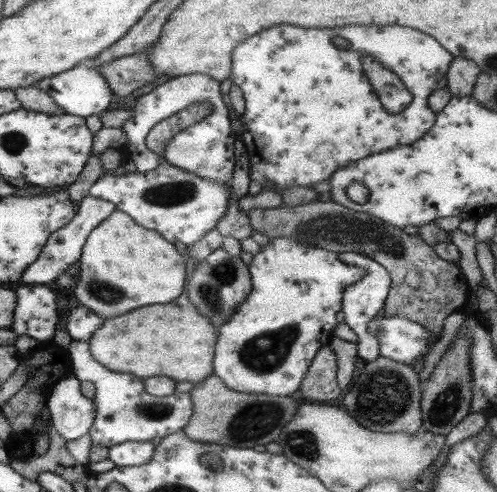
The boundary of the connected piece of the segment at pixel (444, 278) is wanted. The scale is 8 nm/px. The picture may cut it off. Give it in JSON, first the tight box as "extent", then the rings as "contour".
{"extent":[248,191,471,393],"contour":[[[330,191],[318,193],[316,200],[297,206],[252,208],[248,213],[250,225],[254,230],[251,237],[261,247],[266,246],[271,238],[294,238],[312,247],[332,250],[339,254],[347,251],[360,252],[383,265],[391,278],[390,292],[383,314],[388,317],[399,315],[410,319],[422,325],[431,337],[432,346],[429,353],[419,357],[415,366],[415,372],[422,383],[420,392],[424,393],[424,382],[430,377],[434,367],[447,352],[456,333],[464,324],[466,315],[462,310],[471,293],[459,265],[444,261],[434,251],[434,245],[448,241],[450,234],[434,222],[421,225],[415,231],[389,225],[382,219],[352,211],[340,203],[332,202]]]}

